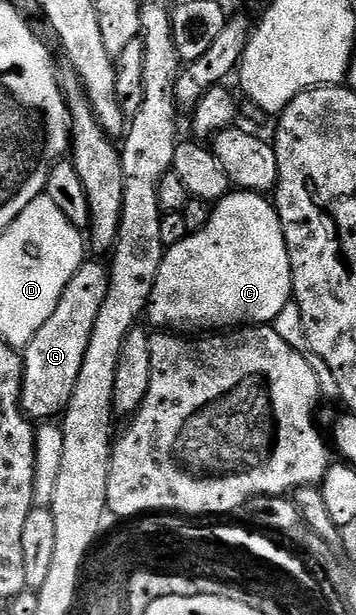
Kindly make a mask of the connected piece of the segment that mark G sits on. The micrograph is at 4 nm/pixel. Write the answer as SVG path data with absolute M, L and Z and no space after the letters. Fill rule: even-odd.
M83 262L72 281L68 281L52 317L40 325L36 337L24 349L22 409L31 420L50 421L53 415L61 416L72 397L72 389L76 389L76 377L80 377L80 365L84 365L84 355L88 353L92 331L110 285L110 267L90 262Z

